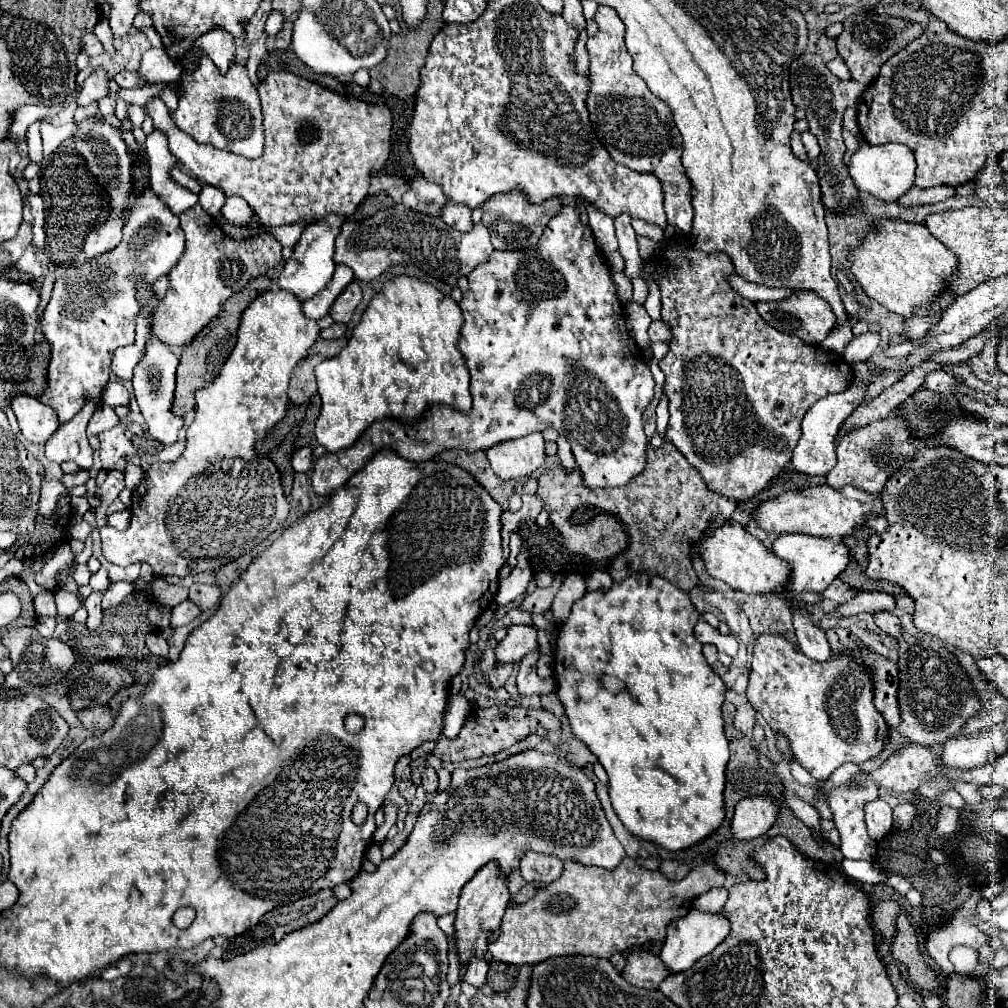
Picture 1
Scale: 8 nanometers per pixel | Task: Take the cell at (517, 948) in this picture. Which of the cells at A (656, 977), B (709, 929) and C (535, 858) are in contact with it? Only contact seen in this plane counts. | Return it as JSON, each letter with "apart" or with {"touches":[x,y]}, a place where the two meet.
{"A":{"touches":[631,948]},"B":{"touches":[672,921]},"C":{"touches":[554,879]}}

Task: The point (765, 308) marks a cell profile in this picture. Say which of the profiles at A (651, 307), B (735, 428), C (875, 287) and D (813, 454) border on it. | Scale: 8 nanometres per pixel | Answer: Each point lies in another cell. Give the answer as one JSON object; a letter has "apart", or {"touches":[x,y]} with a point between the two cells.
{"A":"apart","B":{"touches":[782,331]},"C":"apart","D":"apart"}

